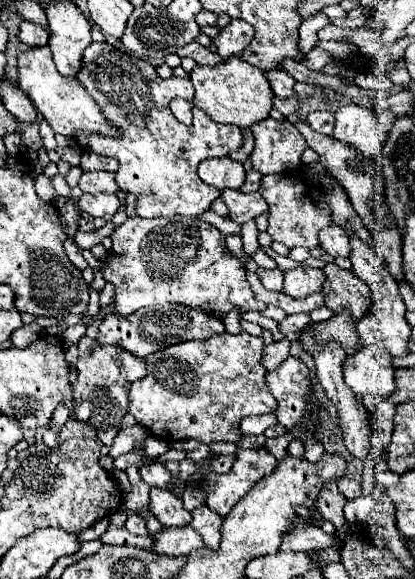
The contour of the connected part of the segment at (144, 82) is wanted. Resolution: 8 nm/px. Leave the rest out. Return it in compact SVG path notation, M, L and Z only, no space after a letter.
M90 42L84 50L82 66L76 80L102 108L104 118L116 126L118 136L102 136L94 132L76 132L74 142L82 150L110 156L120 162L116 184L124 192L140 194L136 214L154 216L200 216L220 196L218 188L208 186L196 174L198 164L212 156L228 156L242 148L242 132L236 124L218 124L200 108L192 108L192 126L184 126L170 110L170 100L184 98L192 102L194 88L188 78L162 80L154 66L130 56L108 42Z

